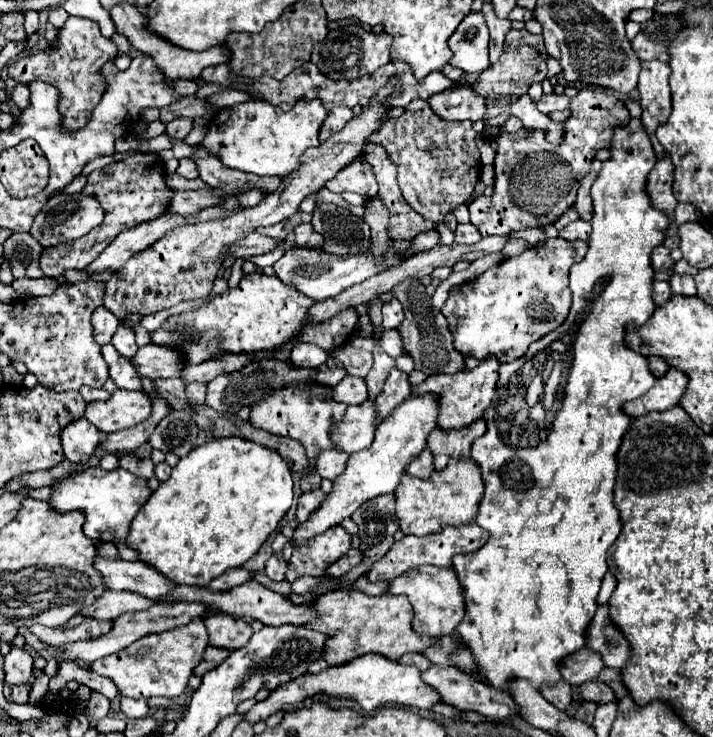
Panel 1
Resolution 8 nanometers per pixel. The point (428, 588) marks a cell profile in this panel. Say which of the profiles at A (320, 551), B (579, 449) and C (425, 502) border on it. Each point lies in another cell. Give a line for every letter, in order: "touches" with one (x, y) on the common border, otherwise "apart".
A: apart
B: touches (463, 597)
C: apart

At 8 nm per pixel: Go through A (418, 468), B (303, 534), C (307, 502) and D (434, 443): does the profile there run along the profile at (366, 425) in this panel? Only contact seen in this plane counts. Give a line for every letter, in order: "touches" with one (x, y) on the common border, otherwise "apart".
A: apart
B: touches (370, 445)
C: apart
D: apart

